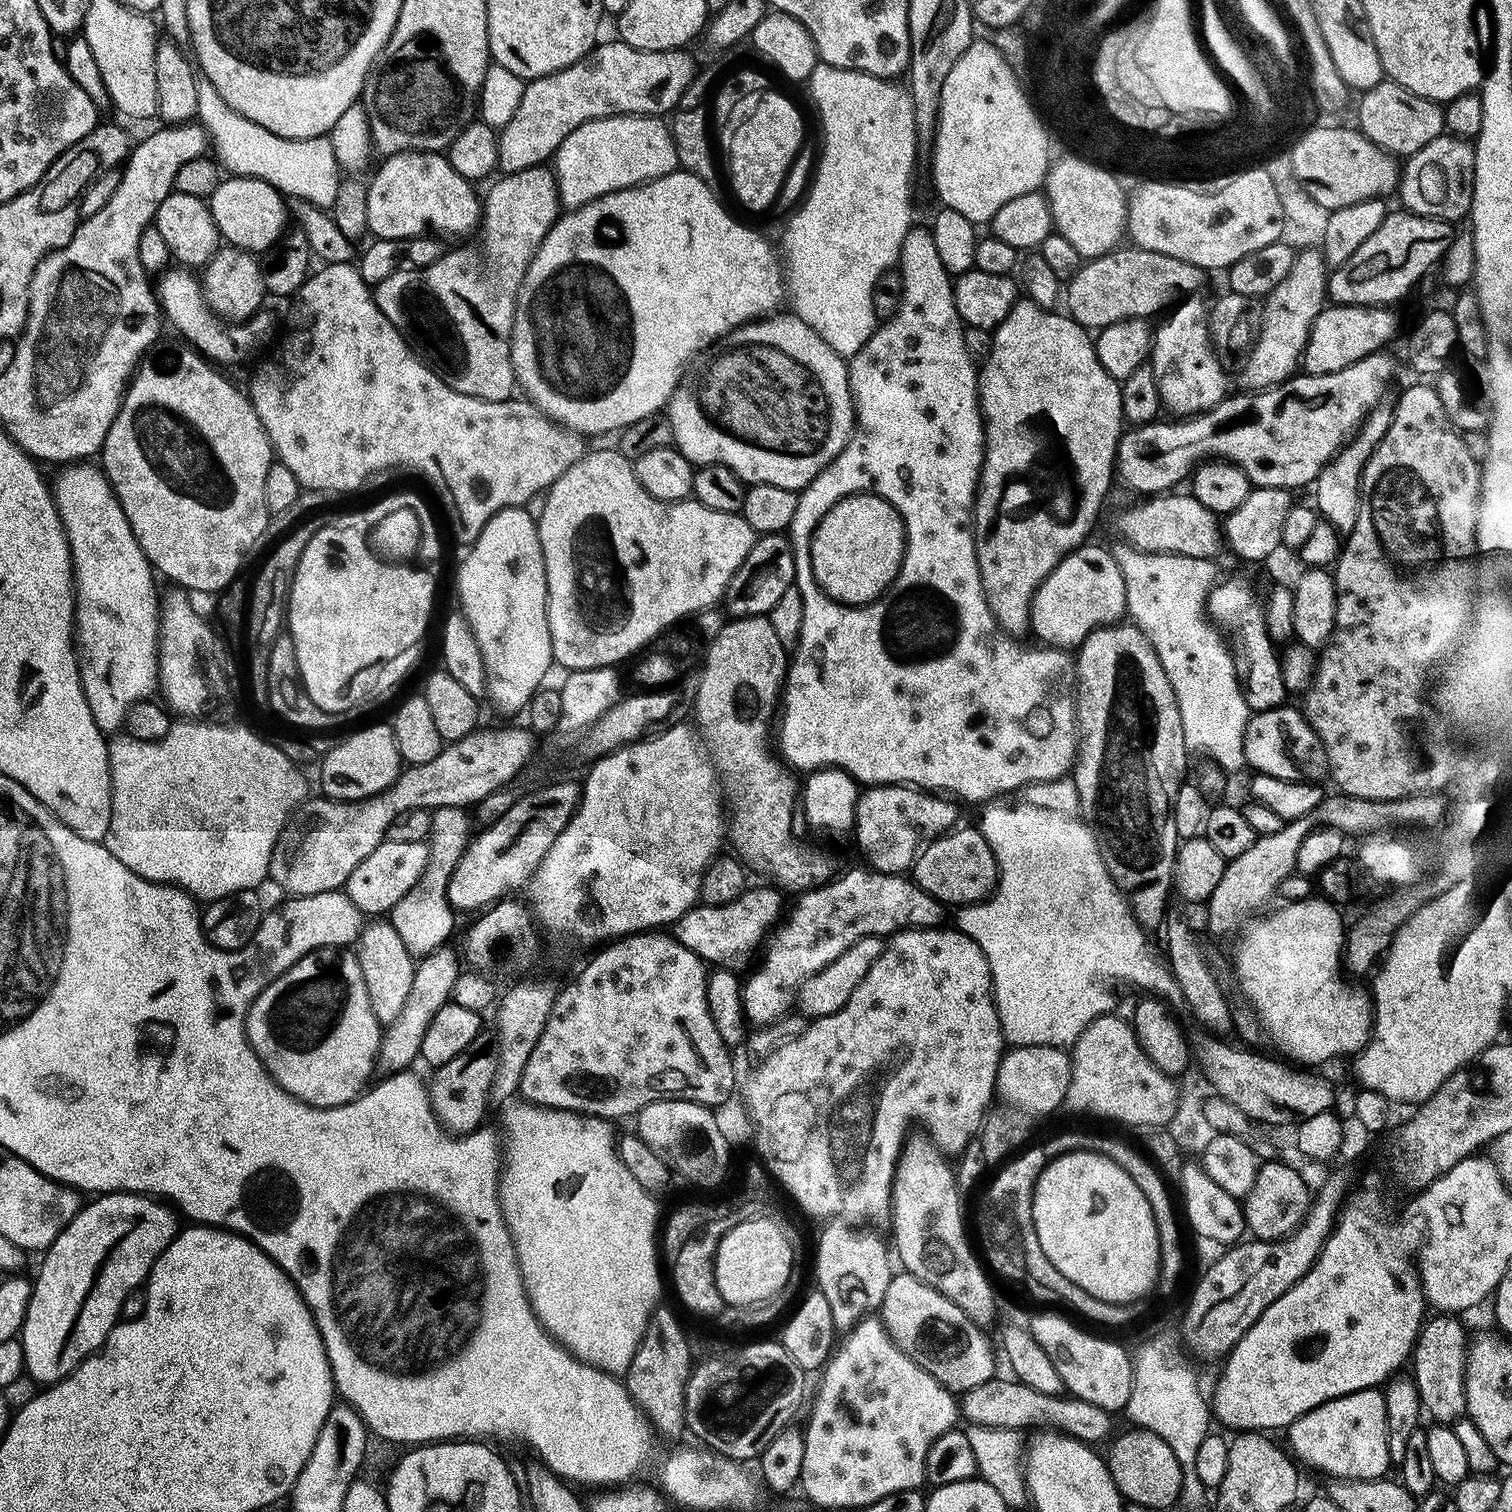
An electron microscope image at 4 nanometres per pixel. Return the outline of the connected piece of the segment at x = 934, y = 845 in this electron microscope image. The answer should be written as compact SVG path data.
M957 826L951 832L945 832L943 836L928 841L920 849L920 855L916 857L916 863L910 869L910 876L911 879L922 886L922 890L926 890L935 900L939 900L945 906L978 904L980 901L988 899L998 885L996 856L990 850L990 842L986 842L986 838L981 834L979 827L976 826L972 826L972 828Z

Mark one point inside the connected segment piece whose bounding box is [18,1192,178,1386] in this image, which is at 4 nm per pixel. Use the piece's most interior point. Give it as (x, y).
(108, 1248)

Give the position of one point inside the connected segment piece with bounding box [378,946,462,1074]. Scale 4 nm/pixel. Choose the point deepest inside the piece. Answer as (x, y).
(401, 1043)

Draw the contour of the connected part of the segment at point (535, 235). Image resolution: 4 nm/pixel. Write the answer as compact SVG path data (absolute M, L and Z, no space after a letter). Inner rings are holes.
M541 166L538 168L527 168L521 172L510 172L501 175L499 178L501 180L489 190L488 197L485 195L482 200L482 219L478 225L480 252L476 248L458 248L454 252L452 252L452 250L445 251L443 258L438 262L434 262L425 268L402 270L401 272L390 274L390 278L386 278L386 282L377 284L374 288L376 304L382 310L382 314L386 314L386 318L400 331L400 335L411 341L415 351L419 353L435 371L443 376L445 382L449 384L451 388L467 396L473 396L479 400L489 400L490 402L511 400L515 393L512 391L517 391L518 381L516 379L515 366L512 361L512 323L516 320L516 295L520 292L520 287L524 281L524 275L530 266L530 262L534 258L534 254L538 250L538 246L542 246L546 234L562 215L560 192L556 188L556 173L551 167Z

